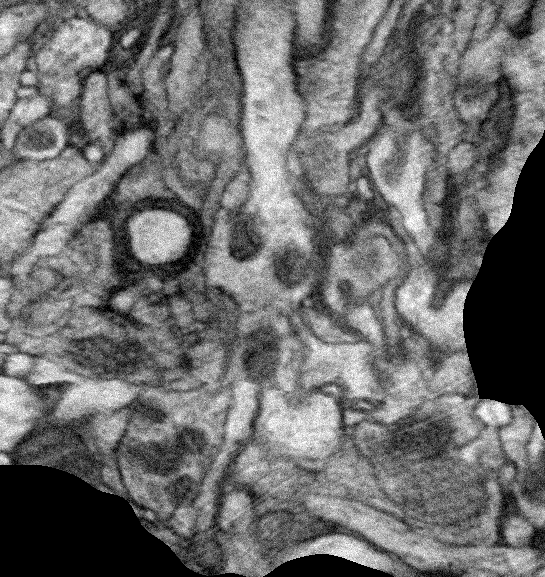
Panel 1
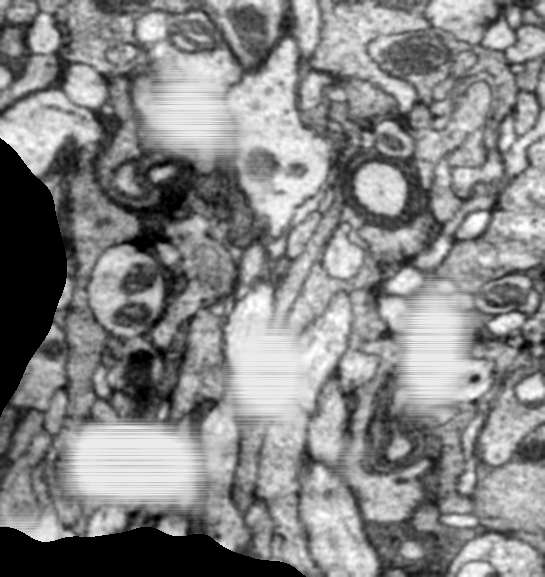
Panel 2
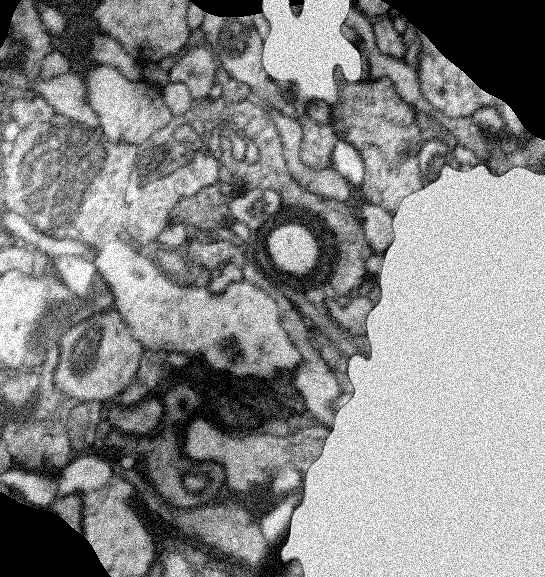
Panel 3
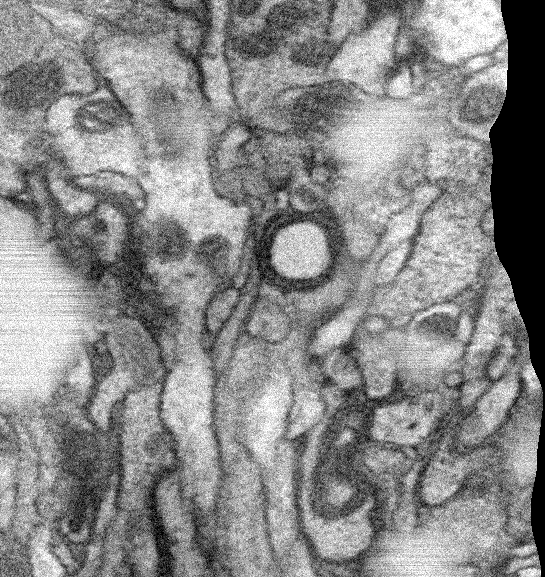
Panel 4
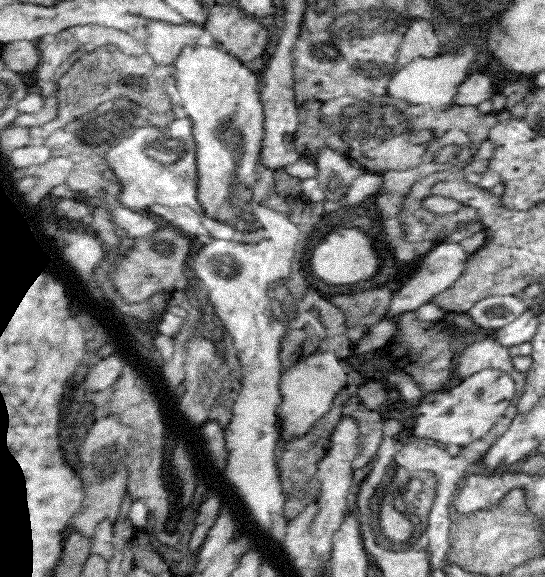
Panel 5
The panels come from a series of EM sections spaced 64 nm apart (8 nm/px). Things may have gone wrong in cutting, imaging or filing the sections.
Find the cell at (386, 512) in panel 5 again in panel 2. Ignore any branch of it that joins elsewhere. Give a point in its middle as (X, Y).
(397, 449)

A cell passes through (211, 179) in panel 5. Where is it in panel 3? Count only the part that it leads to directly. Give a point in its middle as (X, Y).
(21, 320)

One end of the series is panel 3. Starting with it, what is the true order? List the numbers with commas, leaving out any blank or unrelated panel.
3, 2, 4, 1, 5

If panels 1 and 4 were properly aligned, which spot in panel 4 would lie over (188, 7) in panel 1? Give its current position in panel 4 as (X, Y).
(275, 481)

